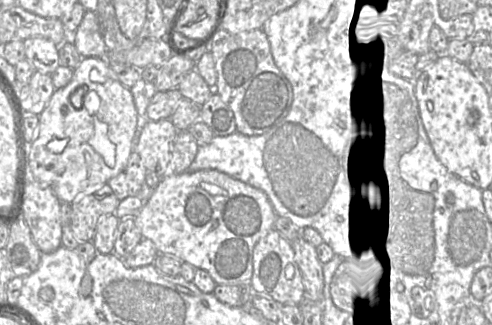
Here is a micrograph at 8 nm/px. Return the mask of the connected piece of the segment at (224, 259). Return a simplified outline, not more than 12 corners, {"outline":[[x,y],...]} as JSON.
{"outline":[[216,170],[161,179],[134,218],[159,254],[248,284],[263,192]]}

